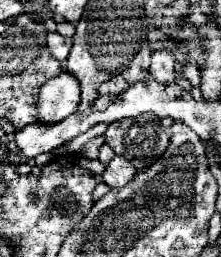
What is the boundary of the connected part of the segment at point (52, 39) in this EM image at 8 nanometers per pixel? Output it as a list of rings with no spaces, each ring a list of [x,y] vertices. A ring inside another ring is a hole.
[[[49,32],[49,34],[47,34],[47,48],[49,48],[49,52],[51,52],[59,62],[63,62],[65,56],[69,56],[71,38],[63,38],[63,36],[59,36],[57,32]]]

